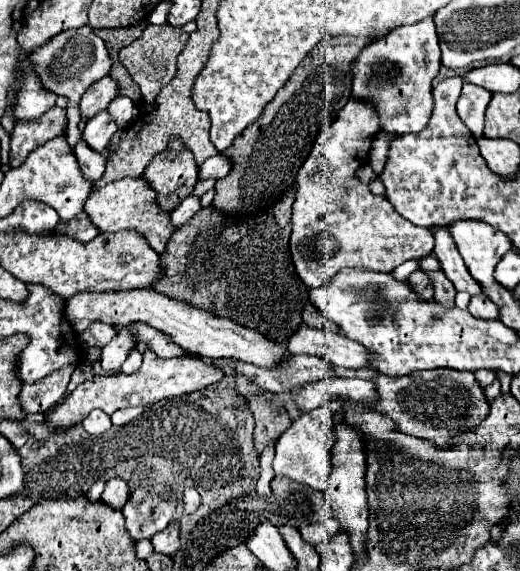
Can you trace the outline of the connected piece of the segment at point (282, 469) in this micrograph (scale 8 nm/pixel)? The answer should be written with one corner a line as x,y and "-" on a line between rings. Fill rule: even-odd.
326,404
318,410
312,410
296,418
292,426
278,438
276,456
274,456
274,472
294,482
308,484
316,490
326,492
330,470
332,470
332,462
330,462
332,444
334,444
334,420
332,420
332,408

